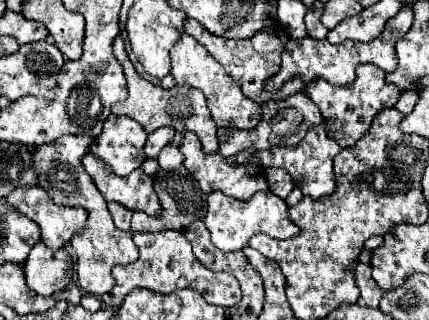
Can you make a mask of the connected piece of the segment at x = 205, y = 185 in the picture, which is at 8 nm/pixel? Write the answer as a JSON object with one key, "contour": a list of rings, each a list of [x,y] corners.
{"contour":[[[185,133],[183,135],[183,141],[179,145],[185,161],[185,169],[193,175],[193,179],[199,183],[199,187],[205,191],[205,193],[211,193],[211,191],[221,191],[229,197],[235,197],[235,199],[251,199],[257,191],[263,191],[267,189],[269,185],[265,185],[265,175],[263,175],[263,169],[261,167],[255,167],[255,165],[239,165],[239,167],[231,167],[219,153],[217,155],[205,155],[205,151],[201,151],[201,143],[197,139],[197,135],[193,133]]]}

